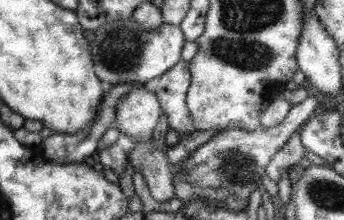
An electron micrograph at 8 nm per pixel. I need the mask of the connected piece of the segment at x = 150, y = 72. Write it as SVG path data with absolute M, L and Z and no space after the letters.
M129 17L125 20L115 20L100 25L93 33L93 40L88 44L90 45L94 74L106 87L114 83L130 81L145 84L154 78L158 78L166 71L169 71L181 59L179 53L183 49L183 43L185 43L185 40L180 26L162 23L157 26L157 29L140 29L132 17Z

